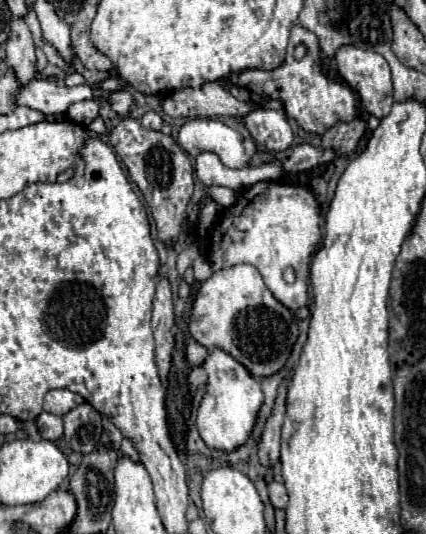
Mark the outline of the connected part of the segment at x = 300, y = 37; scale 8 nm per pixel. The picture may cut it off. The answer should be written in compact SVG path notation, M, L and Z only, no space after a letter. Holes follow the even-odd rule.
M294 24L292 30L290 30L290 42L288 42L284 62L274 70L256 70L256 68L242 70L240 76L238 76L238 86L246 88L246 90L250 90L254 94L266 94L270 98L282 100L286 104L284 106L286 116L294 118L298 122L298 126L304 128L306 132L324 134L336 122L340 122L340 120L348 122L348 120L358 116L358 100L356 100L354 92L346 84L330 82L322 74L318 38L310 30L302 28L300 24ZM298 44L304 44L308 48L308 52L306 52L306 56L302 60L292 58L292 52L294 52L294 48Z

